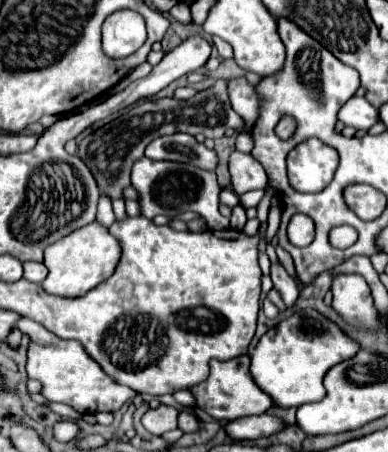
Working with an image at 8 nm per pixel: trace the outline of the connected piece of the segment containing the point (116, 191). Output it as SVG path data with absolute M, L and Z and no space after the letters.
M216 79L216 83L204 91L198 91L194 97L186 99L186 101L180 101L180 99L174 99L174 97L162 97L162 99L152 99L152 101L142 101L134 107L130 107L124 115L120 115L118 119L98 127L94 133L86 135L82 139L82 143L78 145L78 157L88 165L88 169L92 171L92 175L96 177L96 183L98 183L98 189L100 193L108 195L110 199L124 199L122 191L130 185L130 171L132 171L132 163L136 163L138 159L144 157L144 149L158 137L164 137L164 135L172 135L172 133L190 133L190 135L198 135L202 133L204 137L210 137L210 139L218 139L224 135L224 131L232 127L236 129L238 133L244 133L246 125L244 125L244 119L240 119L240 115L232 109L230 101L228 101L228 81L226 79Z

